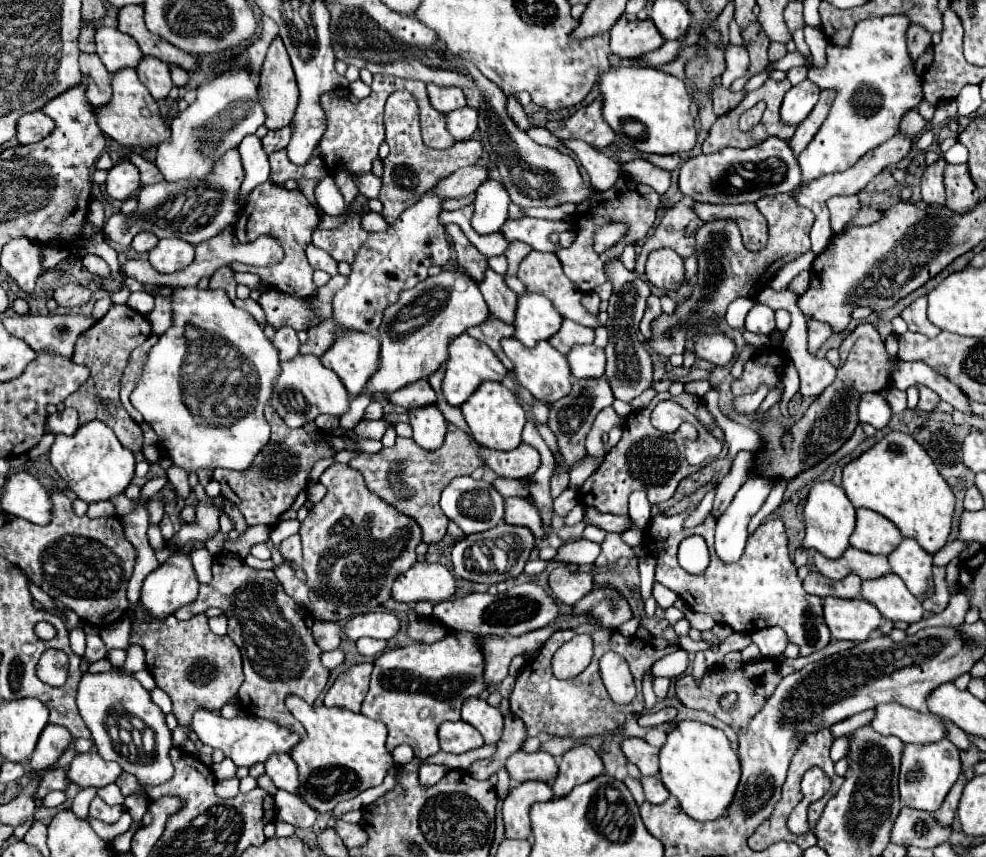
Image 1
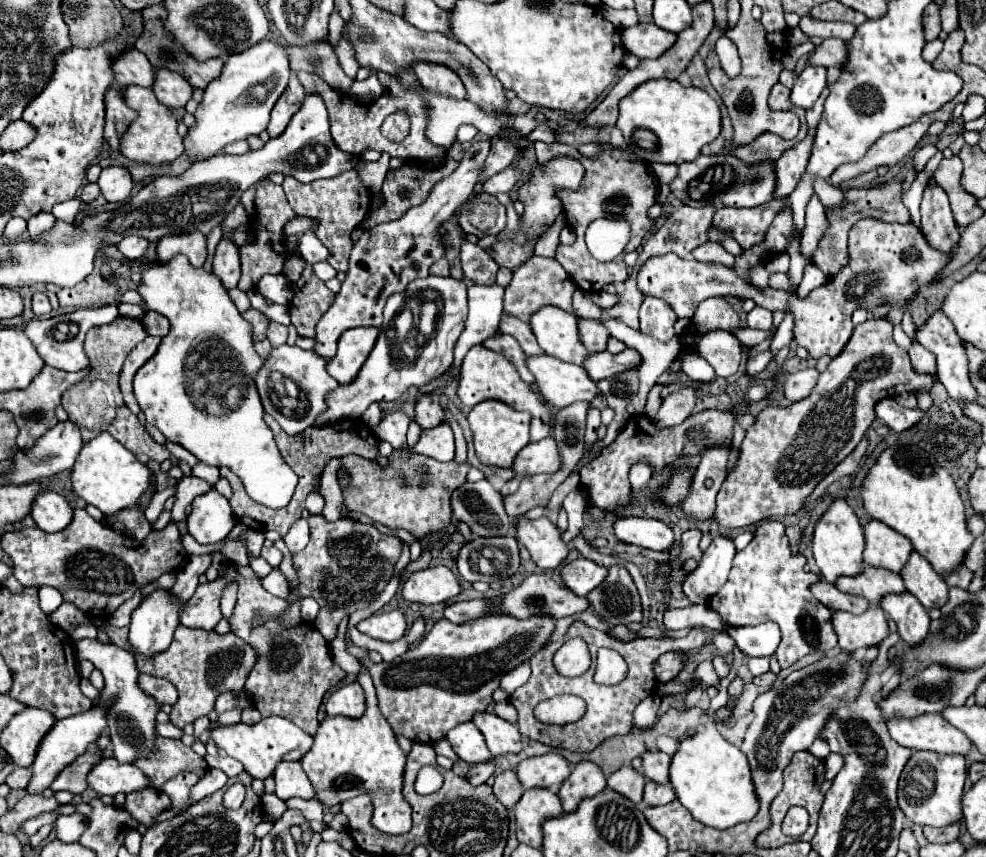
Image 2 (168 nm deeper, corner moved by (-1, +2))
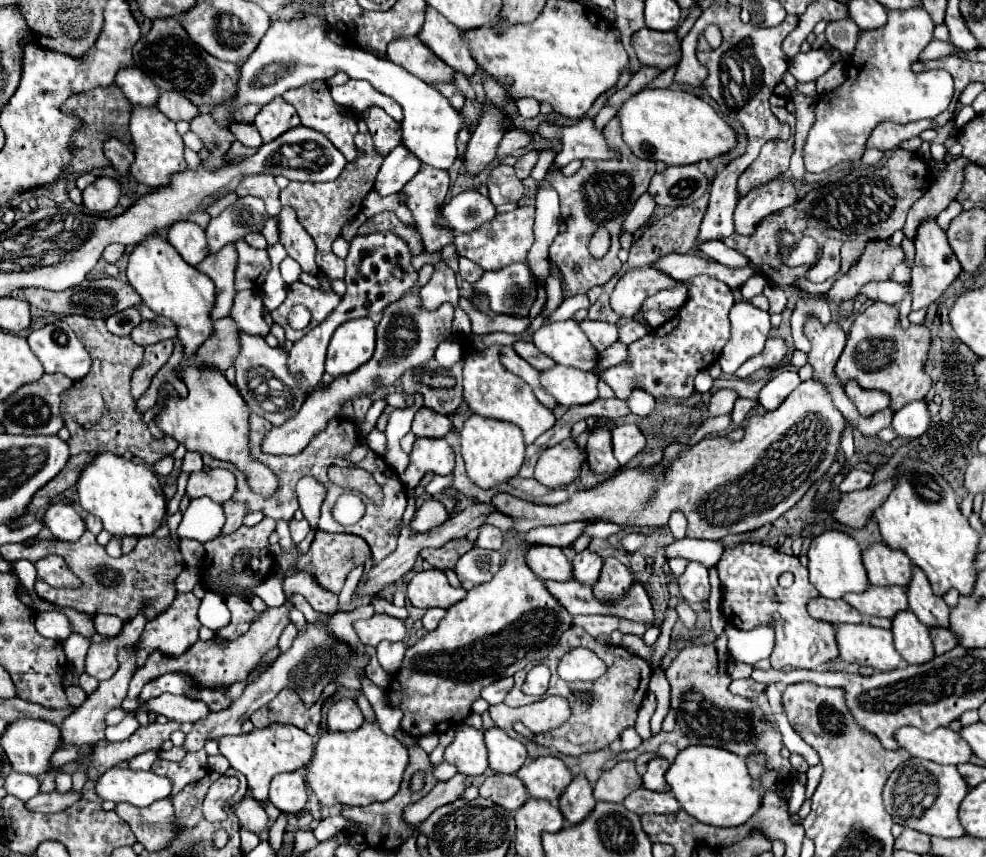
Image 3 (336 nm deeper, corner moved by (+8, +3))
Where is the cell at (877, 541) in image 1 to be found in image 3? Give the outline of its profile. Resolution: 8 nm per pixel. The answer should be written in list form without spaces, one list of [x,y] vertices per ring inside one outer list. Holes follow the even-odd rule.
[[[871,544],[863,552],[863,564],[873,586],[901,586],[911,582],[913,564],[903,552],[887,548],[887,544]]]

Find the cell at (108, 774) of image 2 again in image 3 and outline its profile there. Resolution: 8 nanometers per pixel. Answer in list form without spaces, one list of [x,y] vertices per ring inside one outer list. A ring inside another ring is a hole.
[[[111,768],[107,770],[99,780],[97,780],[97,796],[101,800],[111,800],[115,804],[127,802],[131,806],[137,808],[145,808],[149,804],[153,804],[155,800],[163,800],[169,798],[173,790],[173,784],[169,778],[165,776],[157,776],[155,772],[141,772],[141,770],[131,770],[131,768]]]

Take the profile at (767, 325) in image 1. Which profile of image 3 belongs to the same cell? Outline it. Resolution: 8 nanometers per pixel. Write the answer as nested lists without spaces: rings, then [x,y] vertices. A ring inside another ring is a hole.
[[[735,302],[729,312],[731,338],[719,356],[719,366],[725,374],[735,374],[735,370],[751,356],[759,354],[769,336],[769,312],[755,308],[751,302]]]

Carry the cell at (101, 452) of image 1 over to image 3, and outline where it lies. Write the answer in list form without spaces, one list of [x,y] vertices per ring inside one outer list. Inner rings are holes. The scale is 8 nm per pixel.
[[[101,452],[77,482],[79,502],[83,510],[101,518],[105,530],[113,536],[151,536],[165,520],[167,500],[157,476],[139,462],[127,462],[111,452]]]

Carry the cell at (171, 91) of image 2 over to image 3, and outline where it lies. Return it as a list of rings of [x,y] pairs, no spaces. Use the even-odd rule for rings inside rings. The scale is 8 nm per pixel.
[[[161,92],[157,108],[171,122],[179,122],[179,120],[191,122],[199,114],[197,106],[193,106],[189,100],[183,100],[183,96],[179,96],[179,92]]]

